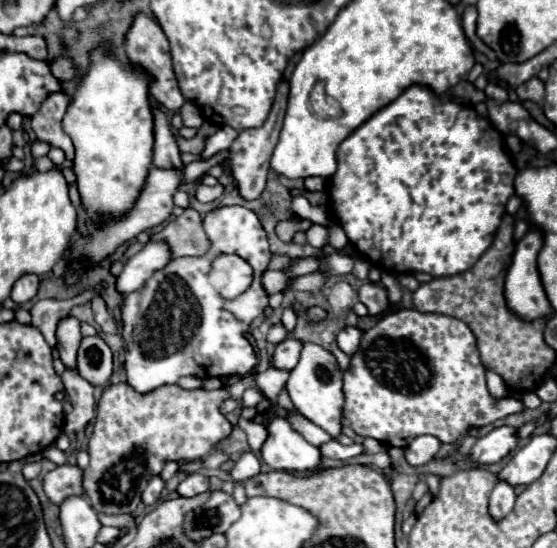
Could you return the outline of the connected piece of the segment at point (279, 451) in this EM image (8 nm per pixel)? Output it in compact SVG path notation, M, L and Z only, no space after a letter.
M276 416L266 426L268 438L262 444L262 460L274 470L288 472L306 472L316 470L320 464L320 450L298 434L290 422L282 416Z

